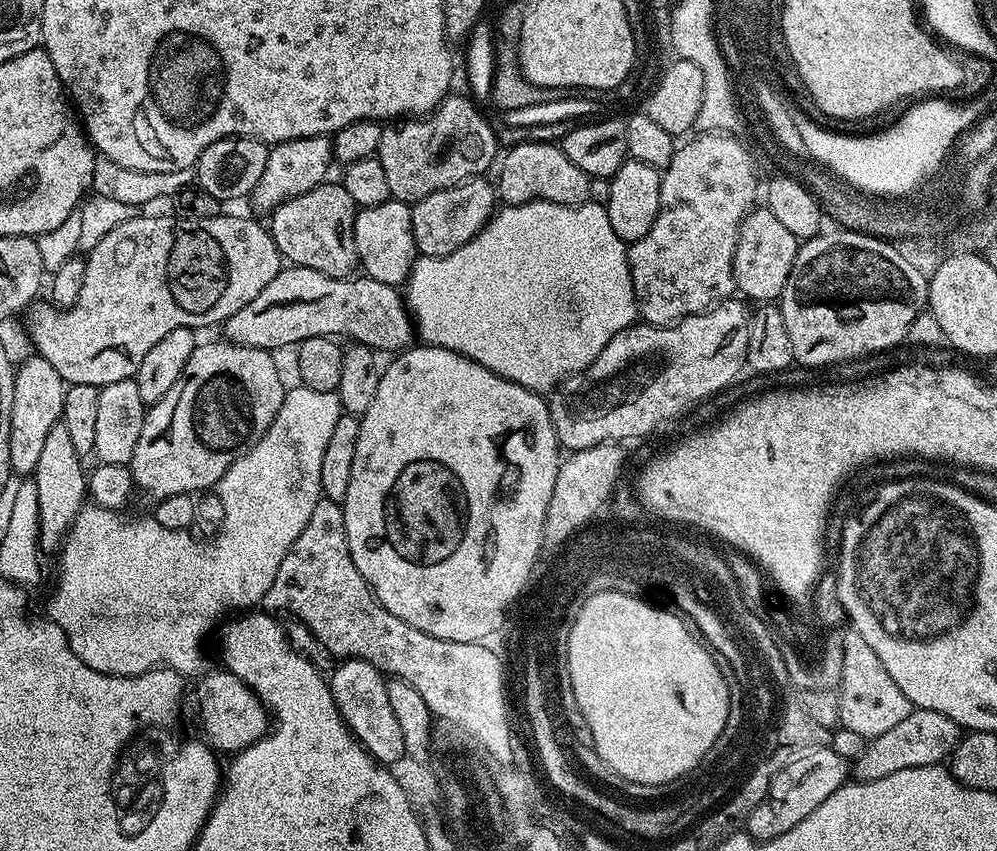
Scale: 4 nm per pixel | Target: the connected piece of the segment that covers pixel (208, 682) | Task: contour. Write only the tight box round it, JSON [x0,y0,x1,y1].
[195,671,270,754]

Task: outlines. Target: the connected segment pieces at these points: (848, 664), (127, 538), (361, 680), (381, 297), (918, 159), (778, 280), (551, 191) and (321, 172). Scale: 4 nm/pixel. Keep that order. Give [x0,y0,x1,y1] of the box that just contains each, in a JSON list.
[[838,630,914,738],[47,386,342,678],[330,660,406,766],[222,266,414,354],[794,98,978,196],[732,206,797,301],[498,144,589,205],[250,136,334,214]]

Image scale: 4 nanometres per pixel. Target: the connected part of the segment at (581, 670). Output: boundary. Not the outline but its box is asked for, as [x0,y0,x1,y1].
[568,592,727,781]

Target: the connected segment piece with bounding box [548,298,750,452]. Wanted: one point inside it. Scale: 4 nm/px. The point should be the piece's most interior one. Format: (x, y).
(644, 372)

